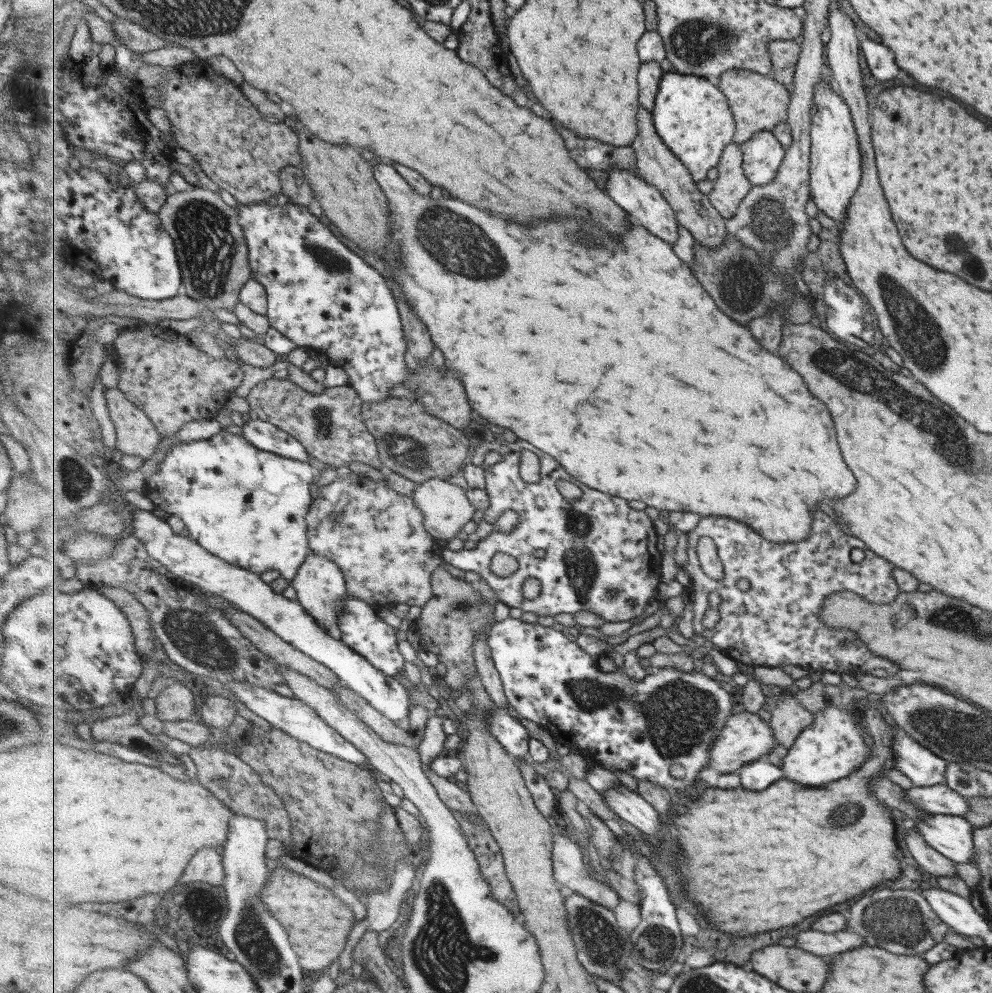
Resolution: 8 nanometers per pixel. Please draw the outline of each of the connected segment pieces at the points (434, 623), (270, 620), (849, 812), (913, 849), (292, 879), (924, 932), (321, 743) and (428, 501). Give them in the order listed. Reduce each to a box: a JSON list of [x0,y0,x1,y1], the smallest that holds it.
[[413,567,493,692],[130,507,411,724],[673,705,901,936],[905,829,956,879],[263,867,357,973],[847,890,947,955],[227,682,369,769],[413,478,475,540]]

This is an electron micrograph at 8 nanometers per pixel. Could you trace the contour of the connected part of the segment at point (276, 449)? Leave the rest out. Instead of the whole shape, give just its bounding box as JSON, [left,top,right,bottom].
[242,418,311,462]

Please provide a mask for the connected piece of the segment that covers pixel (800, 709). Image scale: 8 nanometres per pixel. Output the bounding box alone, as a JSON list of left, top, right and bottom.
[768,690,812,749]

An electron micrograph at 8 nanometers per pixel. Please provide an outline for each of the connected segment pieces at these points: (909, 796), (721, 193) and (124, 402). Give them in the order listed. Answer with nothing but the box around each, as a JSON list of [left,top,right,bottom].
[[903,784,969,817],[708,142,753,220],[108,390,161,458]]

